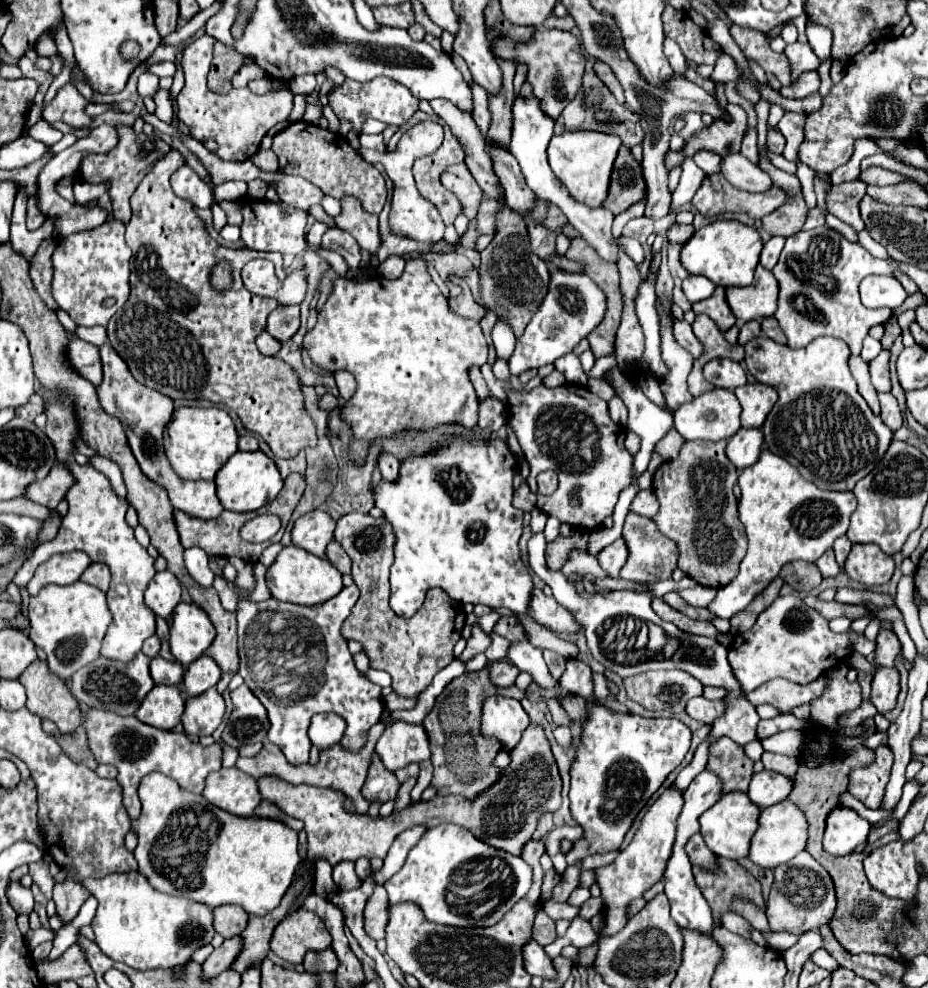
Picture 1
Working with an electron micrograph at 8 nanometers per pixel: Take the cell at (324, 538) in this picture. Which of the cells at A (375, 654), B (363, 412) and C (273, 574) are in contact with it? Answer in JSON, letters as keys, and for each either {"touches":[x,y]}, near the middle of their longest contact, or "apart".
{"A":{"touches":[332,540]},"B":"apart","C":{"touches":[307,551]}}

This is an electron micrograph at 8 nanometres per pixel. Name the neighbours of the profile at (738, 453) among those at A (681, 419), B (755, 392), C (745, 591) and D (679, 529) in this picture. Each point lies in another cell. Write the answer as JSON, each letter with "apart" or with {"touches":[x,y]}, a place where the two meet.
{"A":{"touches":[734,434]},"B":{"touches":[750,427]},"C":{"touches":[753,463]},"D":{"touches":[729,458]}}

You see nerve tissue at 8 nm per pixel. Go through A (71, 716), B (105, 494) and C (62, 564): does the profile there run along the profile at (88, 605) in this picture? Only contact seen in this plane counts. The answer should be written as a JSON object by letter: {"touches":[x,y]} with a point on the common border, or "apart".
{"A":{"touches":[54,672]},"B":{"touches":[109,625]},"C":{"touches":[55,584]}}

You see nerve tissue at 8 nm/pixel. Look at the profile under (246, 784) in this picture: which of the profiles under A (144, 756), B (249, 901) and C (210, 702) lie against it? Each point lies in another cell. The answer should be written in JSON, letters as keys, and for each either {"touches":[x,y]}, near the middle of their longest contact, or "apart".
{"A":{"touches":[207,777]},"B":{"touches":[224,810]},"C":"apart"}

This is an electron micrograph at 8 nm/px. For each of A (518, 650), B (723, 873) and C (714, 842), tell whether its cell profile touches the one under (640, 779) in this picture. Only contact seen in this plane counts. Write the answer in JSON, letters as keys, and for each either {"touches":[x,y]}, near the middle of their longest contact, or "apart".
{"A":{"touches":[561,687]},"B":"apart","C":"apart"}

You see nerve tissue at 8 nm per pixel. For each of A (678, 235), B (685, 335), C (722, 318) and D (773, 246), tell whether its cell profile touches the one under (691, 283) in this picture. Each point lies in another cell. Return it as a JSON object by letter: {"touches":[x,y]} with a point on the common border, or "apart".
{"A":"apart","B":"apart","C":{"touches":[707,297]},"D":"apart"}

